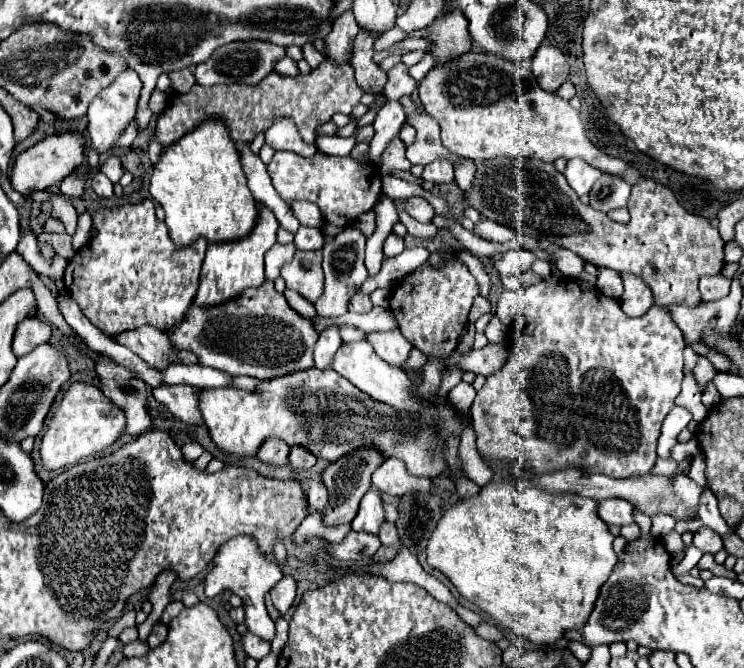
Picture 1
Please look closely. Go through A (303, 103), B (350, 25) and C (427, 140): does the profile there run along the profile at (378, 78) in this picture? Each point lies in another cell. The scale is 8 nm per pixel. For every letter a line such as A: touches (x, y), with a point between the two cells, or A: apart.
A: touches (355, 78)
B: touches (352, 45)
C: apart

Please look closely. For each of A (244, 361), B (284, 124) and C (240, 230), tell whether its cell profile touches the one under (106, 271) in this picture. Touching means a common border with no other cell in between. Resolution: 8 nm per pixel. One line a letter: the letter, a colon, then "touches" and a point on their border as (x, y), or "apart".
A: touches (182, 319)
B: apart
C: touches (187, 244)

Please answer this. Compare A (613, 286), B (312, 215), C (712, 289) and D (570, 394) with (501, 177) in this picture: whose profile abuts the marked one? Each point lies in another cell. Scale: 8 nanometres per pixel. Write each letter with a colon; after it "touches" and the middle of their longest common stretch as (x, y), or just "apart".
A: touches (609, 268)
B: apart
C: touches (699, 280)
D: touches (660, 307)

